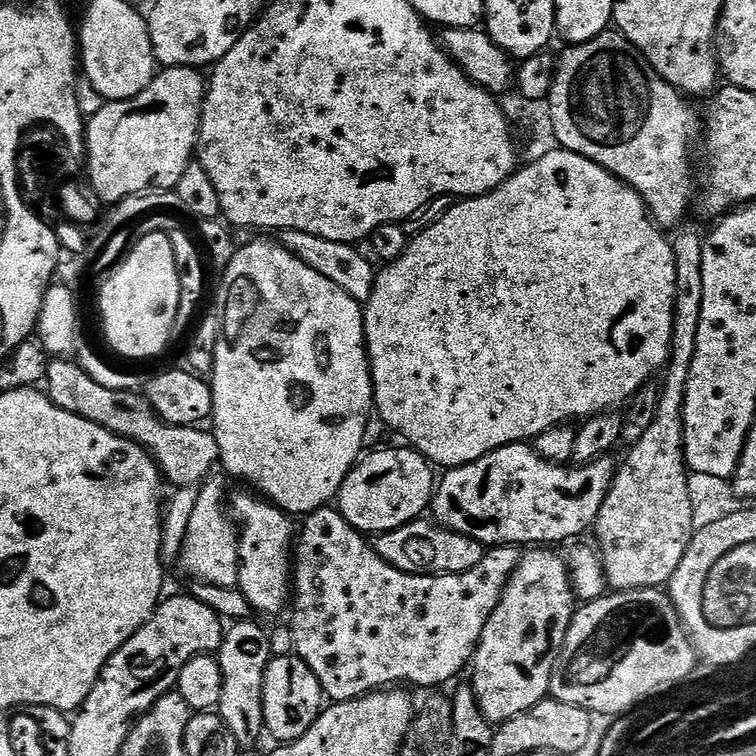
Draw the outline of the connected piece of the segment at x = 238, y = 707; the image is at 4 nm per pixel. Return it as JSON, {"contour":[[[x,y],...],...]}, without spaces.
{"contour":[[[240,622],[225,631],[223,646],[217,660],[223,676],[223,692],[218,714],[234,734],[241,749],[248,750],[264,734],[264,680],[265,670],[274,655],[267,632],[252,622]]]}

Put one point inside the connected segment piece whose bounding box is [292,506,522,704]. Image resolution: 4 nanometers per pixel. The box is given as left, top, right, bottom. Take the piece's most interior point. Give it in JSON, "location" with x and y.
{"location":[362,625]}

